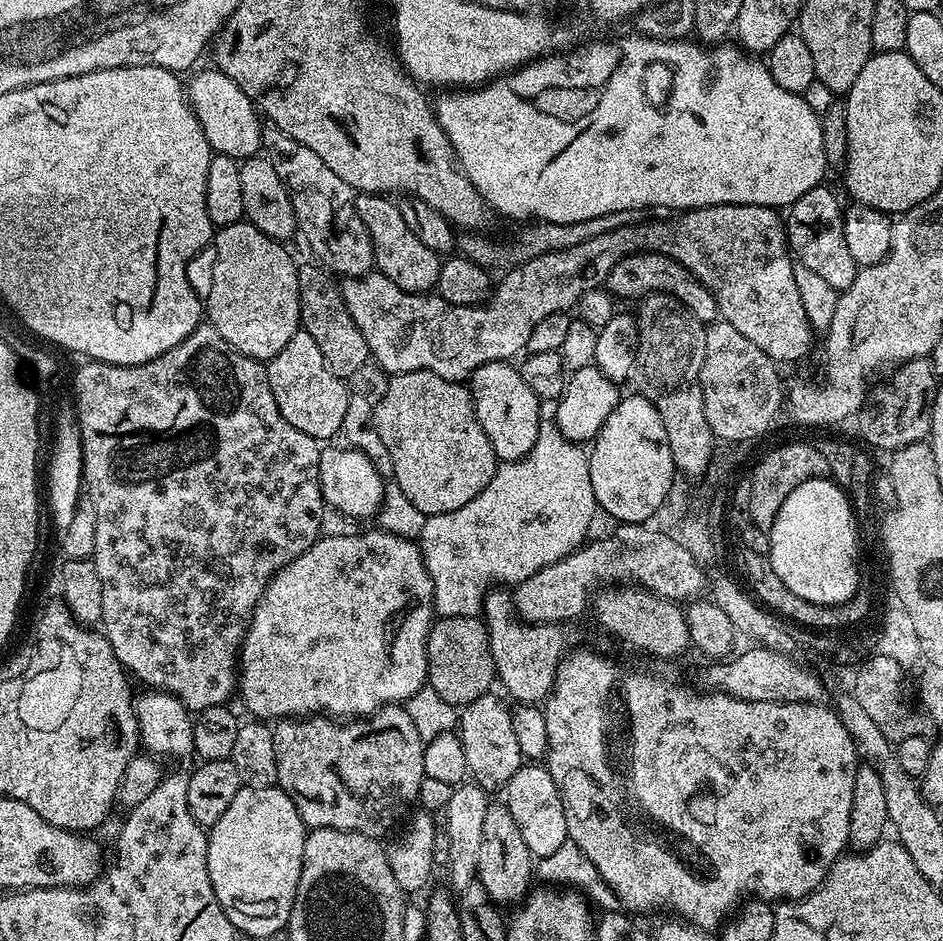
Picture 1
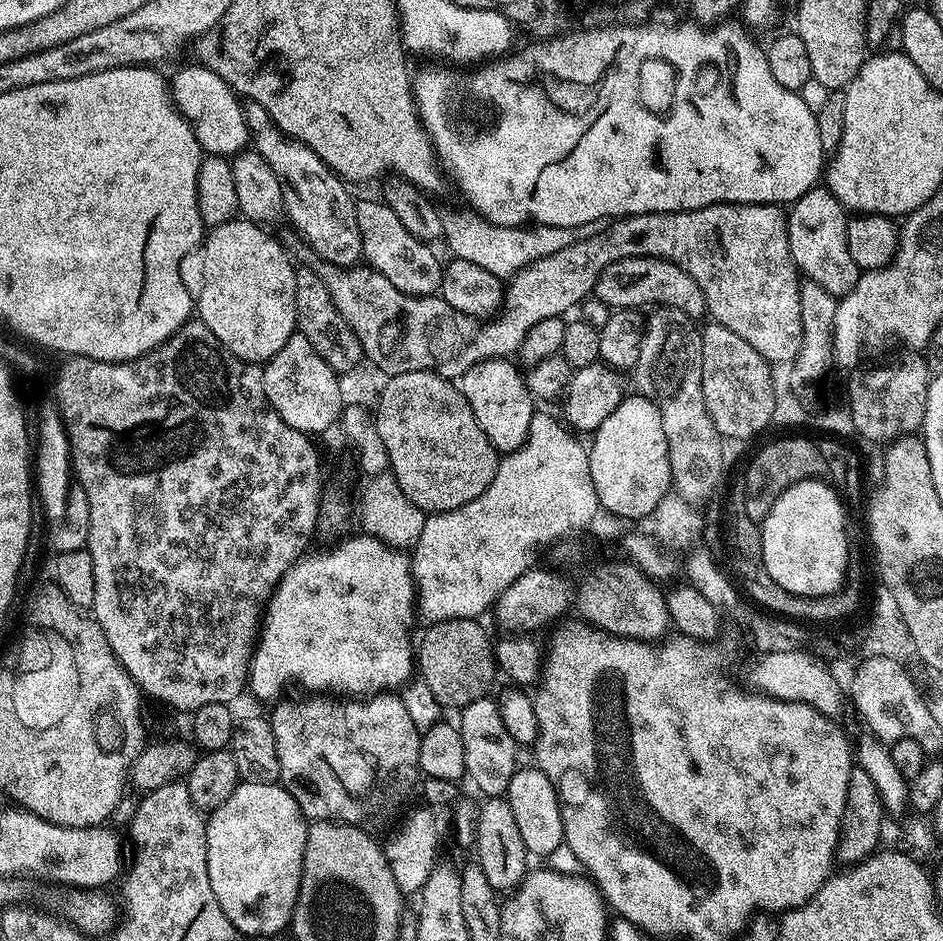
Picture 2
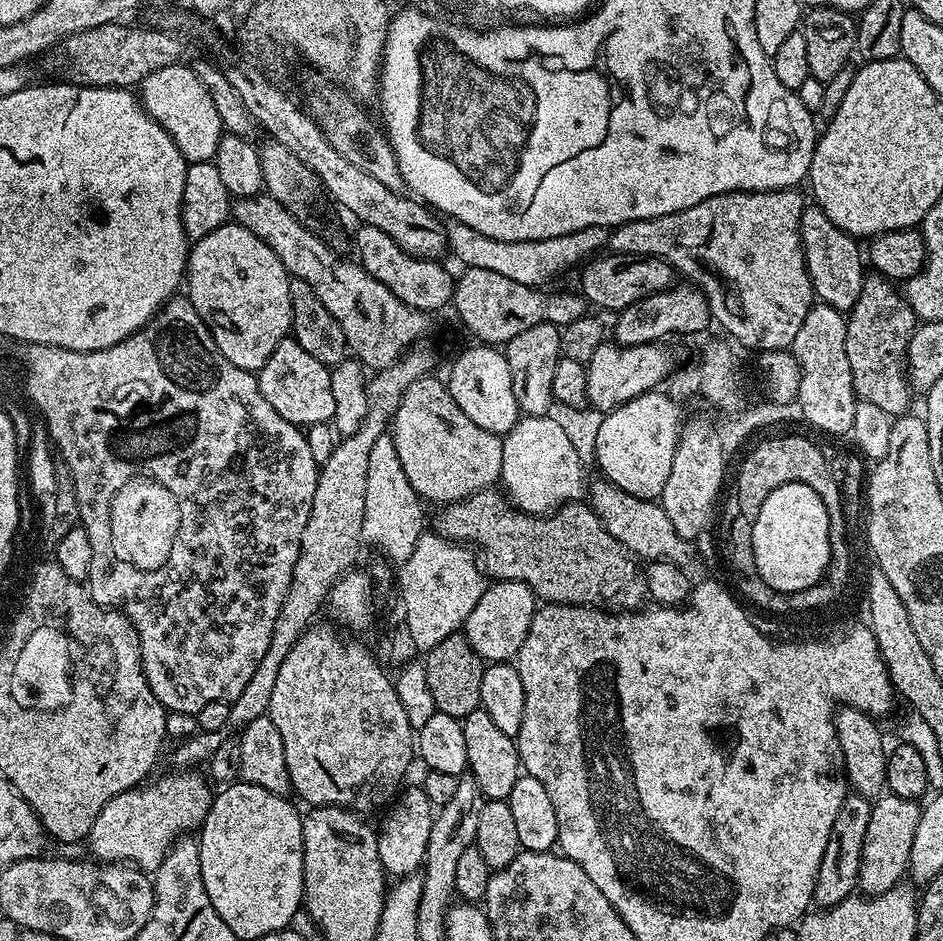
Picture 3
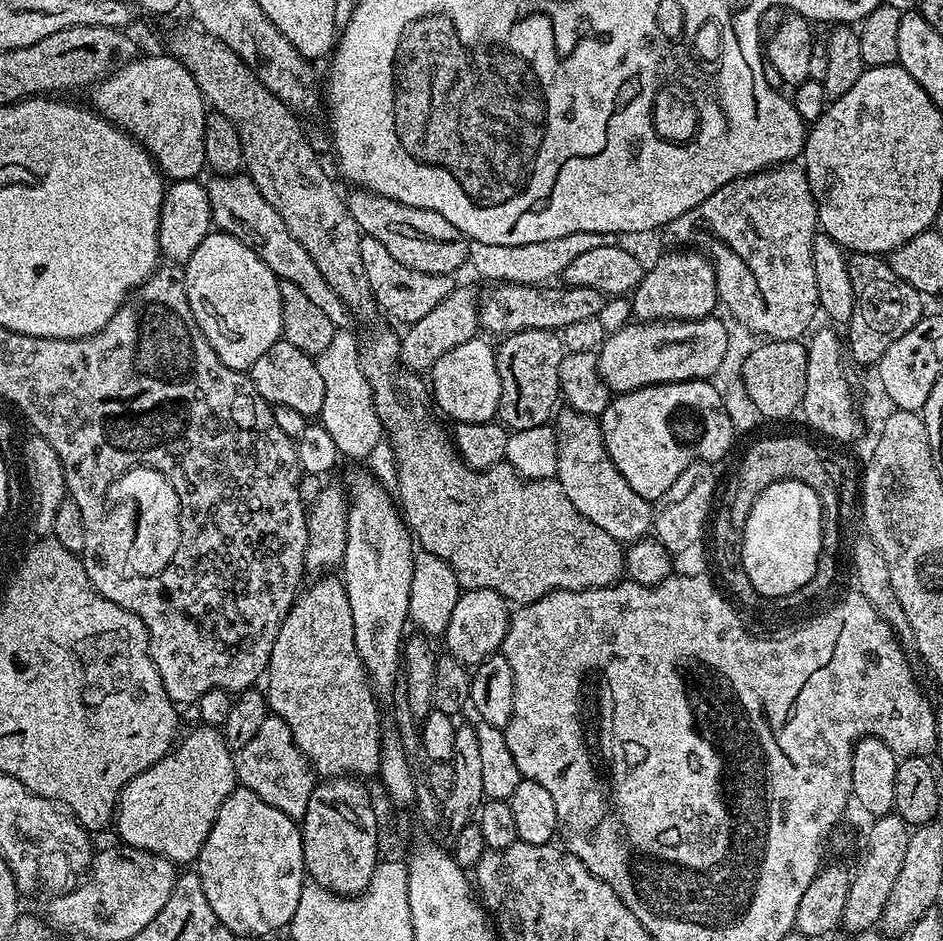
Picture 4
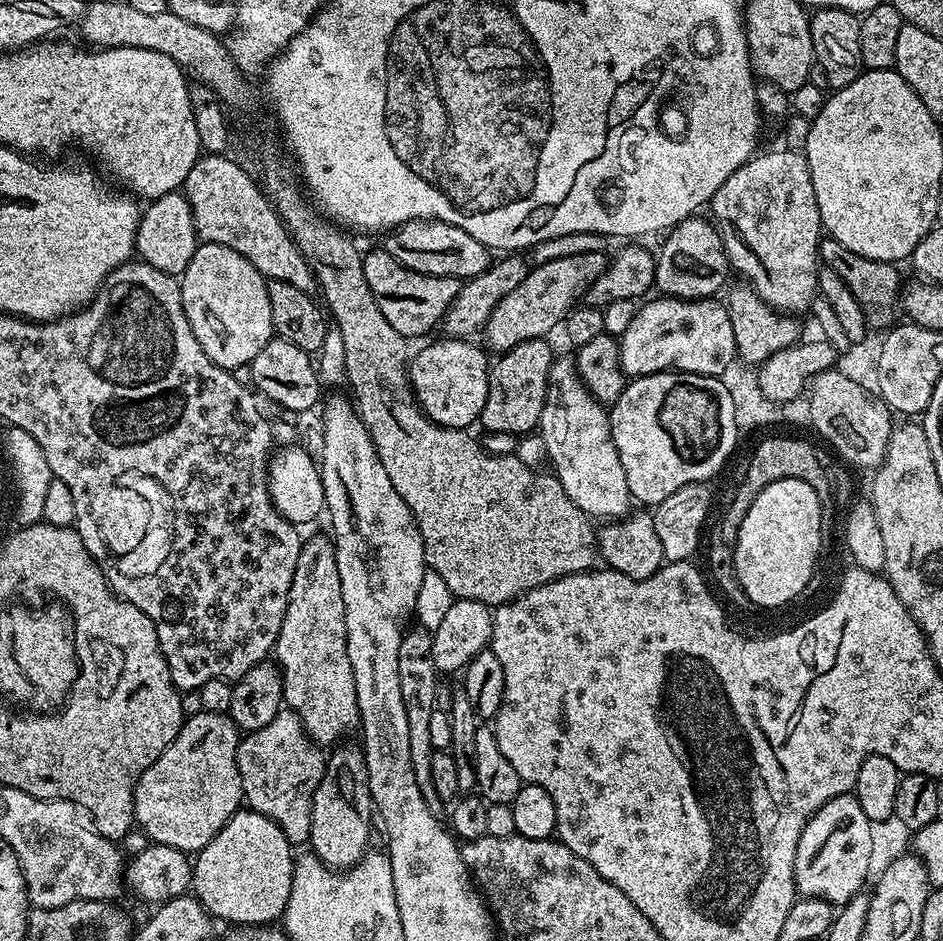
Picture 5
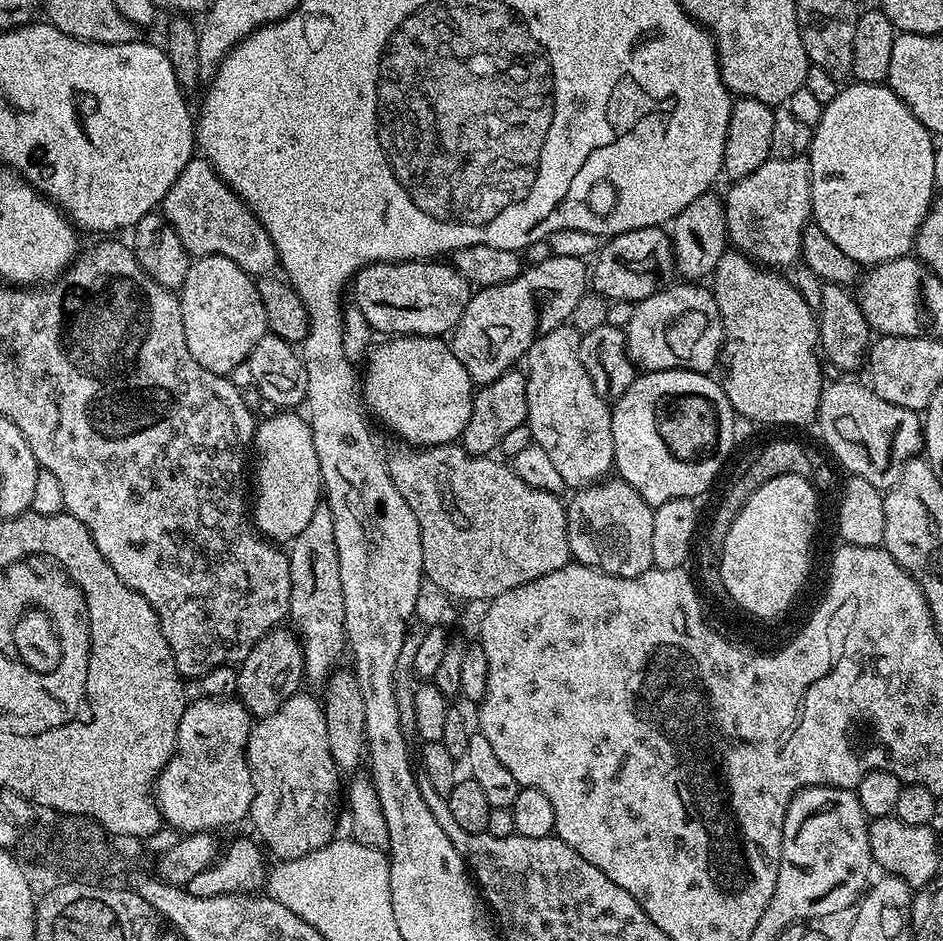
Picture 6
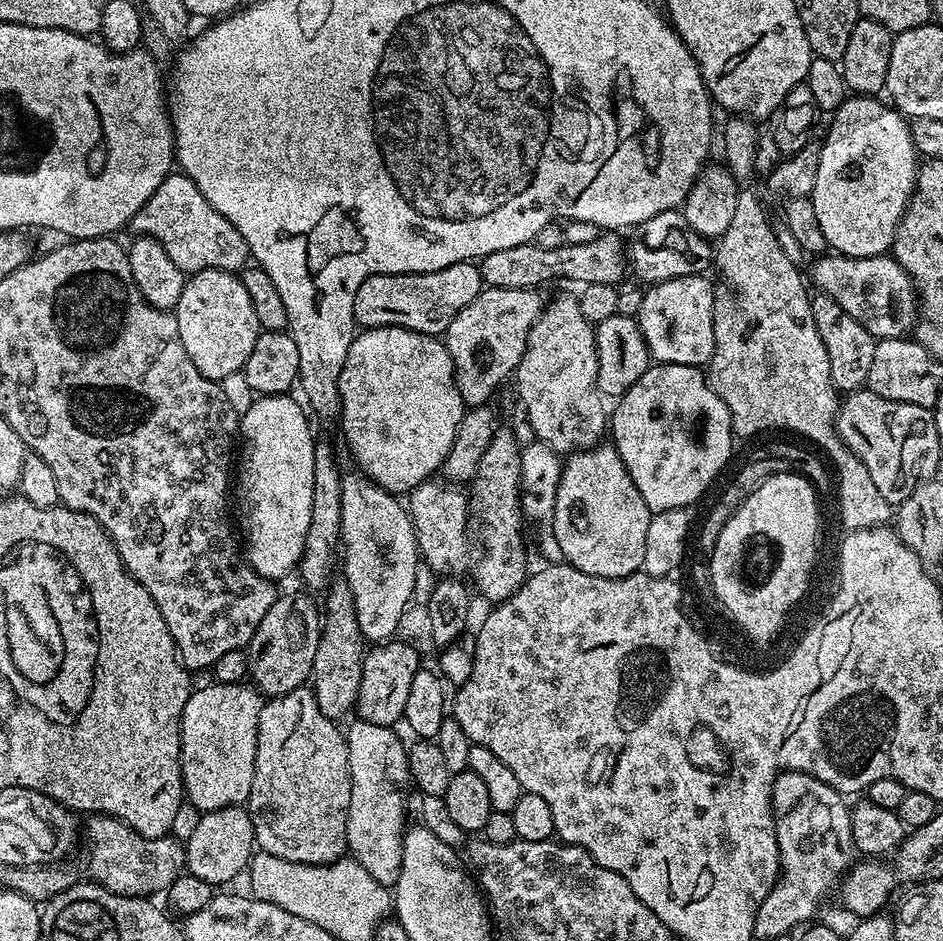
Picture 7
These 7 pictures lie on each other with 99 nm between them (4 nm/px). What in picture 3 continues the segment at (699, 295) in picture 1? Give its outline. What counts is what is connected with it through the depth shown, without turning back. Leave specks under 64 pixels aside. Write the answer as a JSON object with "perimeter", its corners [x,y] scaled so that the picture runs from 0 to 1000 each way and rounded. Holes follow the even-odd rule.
{"perimeter":[[[656,270],[633,271],[625,275],[615,289],[615,306],[625,324],[633,323],[633,328],[656,329],[685,317],[688,312],[705,310],[714,305],[715,287],[702,274],[692,272],[659,272]]]}

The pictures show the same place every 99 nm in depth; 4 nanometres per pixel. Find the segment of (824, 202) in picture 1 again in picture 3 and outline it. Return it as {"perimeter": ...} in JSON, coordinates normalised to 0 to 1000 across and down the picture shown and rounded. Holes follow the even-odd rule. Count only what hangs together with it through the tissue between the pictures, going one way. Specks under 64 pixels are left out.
{"perimeter":[[[864,219],[854,220],[850,227],[848,256],[864,318],[890,332],[902,332],[906,321],[910,321],[910,312],[914,312],[914,300],[918,292],[914,264],[908,260],[911,258],[905,252],[898,251],[892,242],[884,240],[884,236],[876,232],[874,224]]]}

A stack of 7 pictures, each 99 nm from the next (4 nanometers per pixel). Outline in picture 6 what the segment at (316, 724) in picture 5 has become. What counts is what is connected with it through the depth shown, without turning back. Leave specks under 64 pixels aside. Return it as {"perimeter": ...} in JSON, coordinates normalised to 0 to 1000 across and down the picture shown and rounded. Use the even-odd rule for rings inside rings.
{"perimeter":[[[339,535],[329,546],[329,555],[308,575],[304,588],[310,624],[305,649],[322,692],[322,717],[328,724],[344,725],[357,713],[356,705],[367,693],[363,606],[358,601],[358,576],[354,576],[354,546],[347,535]]]}

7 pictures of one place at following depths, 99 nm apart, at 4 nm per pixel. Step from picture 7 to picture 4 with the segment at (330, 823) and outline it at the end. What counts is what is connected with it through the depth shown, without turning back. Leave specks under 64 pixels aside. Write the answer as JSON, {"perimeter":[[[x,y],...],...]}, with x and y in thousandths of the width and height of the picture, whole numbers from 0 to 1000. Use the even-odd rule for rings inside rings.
{"perimeter":[[[285,759],[282,767],[278,767],[278,772],[274,775],[274,780],[269,780],[269,784],[265,784],[265,789],[261,789],[261,793],[257,793],[257,797],[249,800],[248,807],[250,827],[258,836],[274,844],[274,848],[291,857],[291,861],[299,861],[299,865],[303,865],[310,871],[315,874],[321,871],[333,836],[333,821],[330,812],[318,800],[318,794],[312,789],[312,780],[308,780],[308,772],[303,772],[299,763]]]}

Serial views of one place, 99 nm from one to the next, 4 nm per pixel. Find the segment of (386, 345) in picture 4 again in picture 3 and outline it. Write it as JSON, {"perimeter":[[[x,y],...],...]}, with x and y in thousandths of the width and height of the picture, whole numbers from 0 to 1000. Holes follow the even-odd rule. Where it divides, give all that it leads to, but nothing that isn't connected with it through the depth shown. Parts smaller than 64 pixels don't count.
{"perimeter":[[[520,518],[512,519],[510,523],[504,523],[502,527],[487,531],[484,536],[472,536],[463,544],[467,545],[462,548],[461,564],[474,574],[483,574],[493,580],[504,580],[512,607],[523,617],[554,618],[562,623],[562,627],[574,639],[669,650],[678,647],[687,633],[687,617],[681,604],[678,604],[680,600],[676,592],[671,591],[664,580],[660,580],[655,572],[643,564],[641,556],[632,549],[622,535],[595,536],[584,546],[563,548],[560,544],[551,543],[533,522]]]}

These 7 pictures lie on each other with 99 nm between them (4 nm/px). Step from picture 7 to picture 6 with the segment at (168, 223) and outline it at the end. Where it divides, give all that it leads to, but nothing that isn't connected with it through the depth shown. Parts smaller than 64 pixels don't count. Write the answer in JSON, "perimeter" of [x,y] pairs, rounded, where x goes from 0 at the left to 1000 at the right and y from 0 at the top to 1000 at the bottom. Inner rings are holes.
{"perimeter":[[[205,168],[189,185],[185,198],[176,206],[172,227],[185,240],[185,249],[193,253],[193,261],[200,273],[234,272],[244,274],[261,291],[275,295],[292,290],[295,285],[291,257],[274,236],[274,232],[259,218],[246,199],[225,179],[224,172]]]}

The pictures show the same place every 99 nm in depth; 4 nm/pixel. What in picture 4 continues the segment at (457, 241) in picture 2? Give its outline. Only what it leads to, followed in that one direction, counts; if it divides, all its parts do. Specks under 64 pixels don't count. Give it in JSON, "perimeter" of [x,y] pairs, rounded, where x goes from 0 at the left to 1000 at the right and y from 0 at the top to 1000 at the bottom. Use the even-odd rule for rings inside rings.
{"perimeter":[[[614,247],[596,249],[596,253],[583,253],[580,257],[558,257],[554,261],[524,261],[521,257],[499,256],[496,261],[496,281],[517,300],[531,302],[580,303],[589,295],[597,294],[600,283],[617,270],[634,261],[655,261],[668,270],[686,273],[687,262],[694,254],[689,247]]]}

